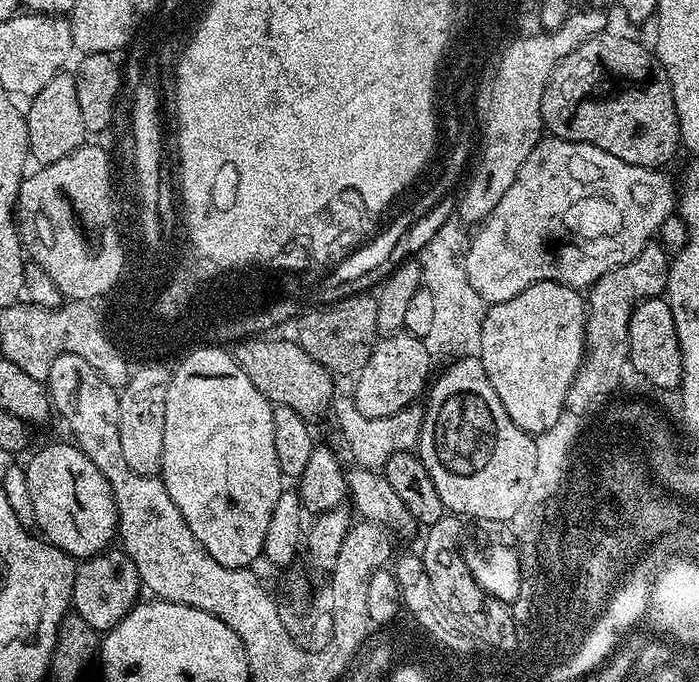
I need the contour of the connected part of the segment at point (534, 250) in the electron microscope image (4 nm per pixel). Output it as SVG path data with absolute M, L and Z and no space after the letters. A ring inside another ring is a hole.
M553 136L542 138L538 146L534 150L530 150L530 158L526 158L526 162L522 162L510 190L506 190L506 194L502 194L502 202L498 202L498 206L494 206L494 210L490 210L488 217L480 221L478 227L473 231L477 232L471 233L470 239L463 249L462 265L470 286L481 295L484 303L488 306L506 302L510 298L522 294L522 290L526 290L539 281L554 281L577 290L591 287L602 274L609 273L610 270L636 258L645 245L655 237L662 222L675 213L678 192L673 180L671 182L664 174L666 173L659 169L634 166L633 163L623 162L614 154L609 154L606 150L601 150L596 146L590 146L589 143L572 143L569 140Z

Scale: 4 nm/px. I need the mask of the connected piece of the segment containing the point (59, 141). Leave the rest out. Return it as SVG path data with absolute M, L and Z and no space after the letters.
M61 70L38 90L38 94L27 101L28 151L37 165L53 164L58 158L66 158L85 143L86 129L82 122L82 109L78 106L78 86L71 71Z

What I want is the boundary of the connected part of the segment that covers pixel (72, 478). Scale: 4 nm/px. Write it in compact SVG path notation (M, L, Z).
M67 443L48 444L45 448L38 449L24 468L26 486L30 490L30 498L34 505L36 528L47 543L53 544L67 556L73 558L97 556L111 545L108 544L111 540L117 539L116 503L102 470L98 470L98 466L94 466L94 462L90 462L90 458L86 458L84 451L77 448L75 443Z

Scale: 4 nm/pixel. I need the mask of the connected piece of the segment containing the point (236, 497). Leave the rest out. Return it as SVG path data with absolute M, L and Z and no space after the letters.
M220 346L195 347L187 353L188 356L180 365L175 365L170 382L170 390L166 390L166 434L162 434L162 466L159 477L163 480L174 506L182 510L186 518L186 526L194 530L194 538L198 538L200 545L218 562L227 568L247 568L255 565L255 560L261 559L266 538L266 526L270 526L270 514L274 514L274 506L278 502L281 492L285 491L286 480L280 474L278 454L274 454L274 418L273 405L257 390L254 382L242 374L240 367L234 362L231 351Z

